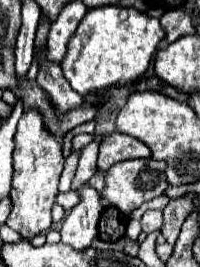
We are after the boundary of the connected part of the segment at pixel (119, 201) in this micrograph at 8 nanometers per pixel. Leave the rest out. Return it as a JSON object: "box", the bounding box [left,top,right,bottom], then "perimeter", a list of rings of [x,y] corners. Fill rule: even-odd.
{"box":[101,159,169,215],"perimeter":[[[131,159],[131,161],[115,163],[105,173],[105,187],[101,195],[113,207],[129,215],[131,211],[141,207],[145,201],[151,201],[153,197],[159,197],[165,193],[165,189],[169,187],[165,177],[165,167],[167,167],[165,161],[155,161],[155,159]]]}

